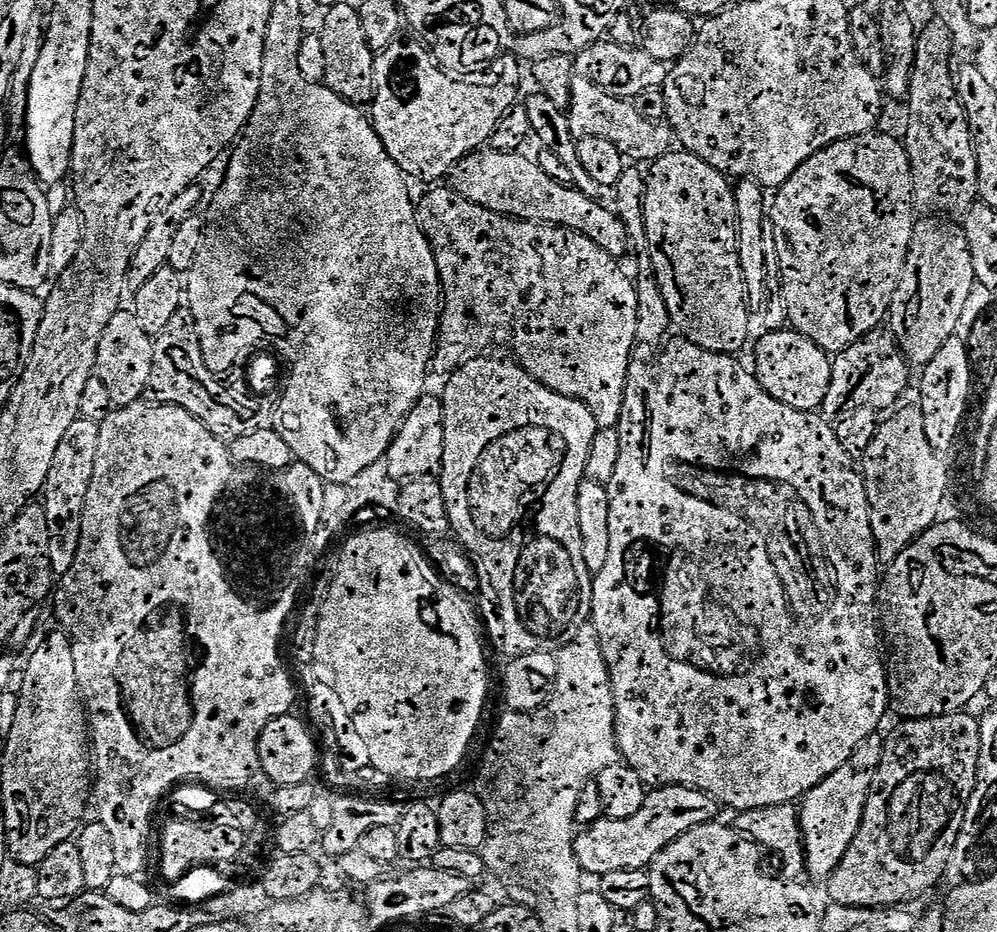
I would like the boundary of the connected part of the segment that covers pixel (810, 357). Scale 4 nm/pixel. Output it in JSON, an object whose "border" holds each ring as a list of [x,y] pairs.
{"border":[[[786,328],[786,336],[770,336],[768,340],[780,340],[780,342],[762,342],[760,344],[760,372],[762,372],[761,386],[776,399],[780,396],[780,401],[800,412],[826,413],[836,411],[842,406],[837,393],[834,391],[834,362],[829,359],[829,353],[817,346],[812,339],[797,332],[795,329]]]}

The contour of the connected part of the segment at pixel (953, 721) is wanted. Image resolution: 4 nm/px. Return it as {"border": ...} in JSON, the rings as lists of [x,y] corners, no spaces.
{"border":[[[954,710],[904,720],[883,739],[881,760],[904,760],[912,766],[913,773],[938,772],[942,776],[962,776],[960,784],[955,786],[960,786],[959,793],[965,802],[976,788],[981,742],[980,721],[968,713],[966,710]]]}

